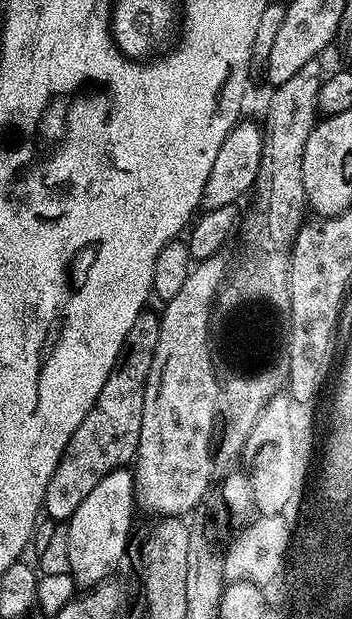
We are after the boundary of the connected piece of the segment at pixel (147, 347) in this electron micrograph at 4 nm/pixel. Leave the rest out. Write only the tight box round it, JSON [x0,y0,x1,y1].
[43,310,161,522]

